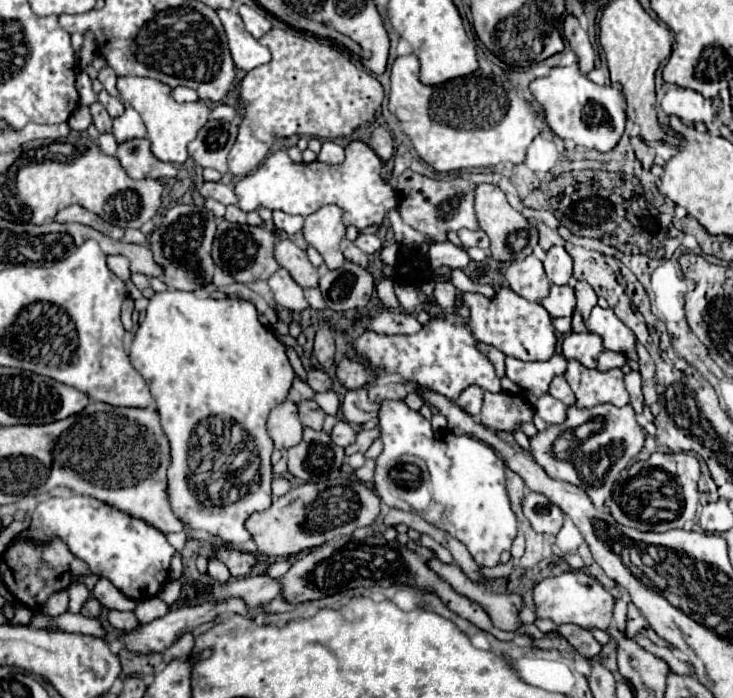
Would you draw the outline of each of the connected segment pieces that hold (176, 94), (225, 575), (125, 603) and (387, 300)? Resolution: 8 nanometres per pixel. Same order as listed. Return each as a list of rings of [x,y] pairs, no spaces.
[[[185,86],[173,88],[173,98],[175,98],[177,102],[199,102],[199,100],[201,100],[195,90],[189,90],[189,88],[185,88]]]
[[[209,560],[209,568],[207,568],[207,576],[211,576],[213,580],[217,580],[217,582],[221,582],[221,584],[225,584],[229,578],[231,578],[231,574],[229,574],[229,570],[227,570],[227,566],[223,564],[223,562],[219,562],[219,560]]]
[[[101,578],[95,584],[93,596],[109,610],[135,610],[135,606],[137,606],[137,600],[121,594],[121,590],[117,590],[113,586],[113,582],[109,582],[107,578]]]
[[[383,278],[383,280],[375,286],[375,290],[377,290],[377,296],[379,296],[379,300],[381,300],[381,304],[383,304],[385,308],[397,308],[397,306],[399,306],[399,300],[397,300],[397,296],[395,296],[395,292],[393,292],[393,282],[391,282],[391,280]]]

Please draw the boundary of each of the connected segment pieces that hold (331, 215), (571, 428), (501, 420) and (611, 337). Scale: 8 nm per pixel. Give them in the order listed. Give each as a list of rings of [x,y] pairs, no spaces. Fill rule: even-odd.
[[[323,206],[315,214],[309,214],[305,218],[303,234],[307,244],[311,244],[323,256],[329,270],[343,266],[343,254],[337,248],[337,244],[345,238],[343,210],[339,206]]]
[[[601,404],[589,410],[577,410],[575,406],[571,406],[567,410],[567,420],[563,424],[547,426],[545,432],[539,432],[531,438],[531,452],[535,462],[545,468],[547,476],[581,488],[599,508],[609,498],[611,488],[621,470],[629,464],[633,456],[641,452],[643,442],[645,430],[637,424],[635,412],[629,404],[621,408],[613,404]],[[559,438],[565,438],[569,442],[565,456],[557,456],[553,450]]]
[[[485,392],[481,424],[495,432],[515,432],[523,422],[533,422],[533,408],[521,394]]]
[[[595,306],[585,324],[587,324],[589,332],[595,332],[603,338],[605,350],[623,352],[629,360],[637,360],[635,334],[615,316],[615,312],[611,308]]]

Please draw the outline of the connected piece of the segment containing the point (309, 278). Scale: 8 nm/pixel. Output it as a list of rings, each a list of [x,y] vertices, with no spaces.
[[[281,240],[275,246],[275,260],[283,266],[291,278],[303,288],[317,288],[319,286],[319,270],[309,262],[305,250],[295,246],[291,240]]]

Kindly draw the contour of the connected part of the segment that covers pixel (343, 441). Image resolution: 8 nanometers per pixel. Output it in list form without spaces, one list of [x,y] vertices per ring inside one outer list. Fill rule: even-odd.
[[[341,420],[341,422],[337,422],[335,428],[331,430],[331,438],[333,438],[333,442],[337,442],[339,446],[347,448],[347,446],[351,446],[351,444],[355,442],[355,428],[353,428],[349,422]]]

